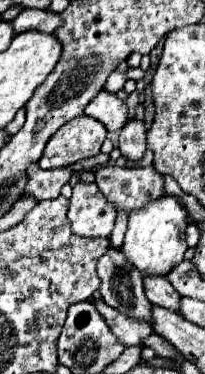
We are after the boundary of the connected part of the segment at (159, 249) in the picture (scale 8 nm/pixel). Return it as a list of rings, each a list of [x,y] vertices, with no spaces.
[[[163,195],[159,199],[149,201],[145,207],[133,209],[129,213],[129,225],[121,251],[143,275],[165,275],[169,273],[169,269],[173,269],[173,265],[181,263],[185,257],[187,225],[189,215],[183,201],[175,195]]]

